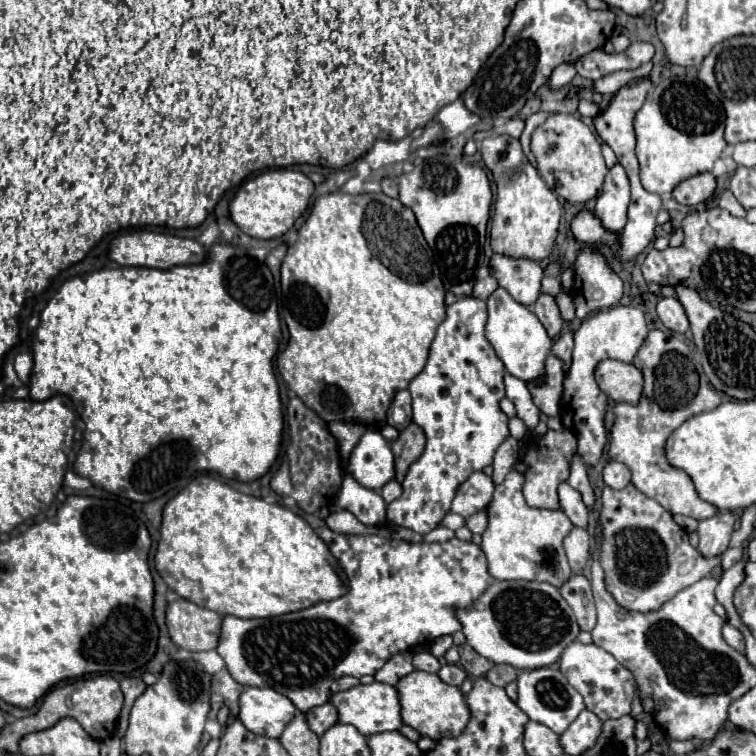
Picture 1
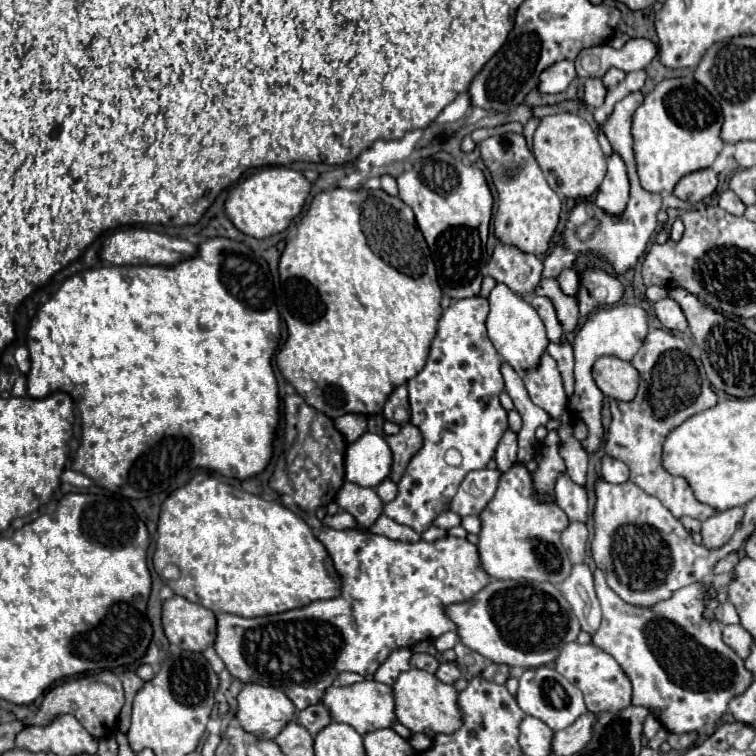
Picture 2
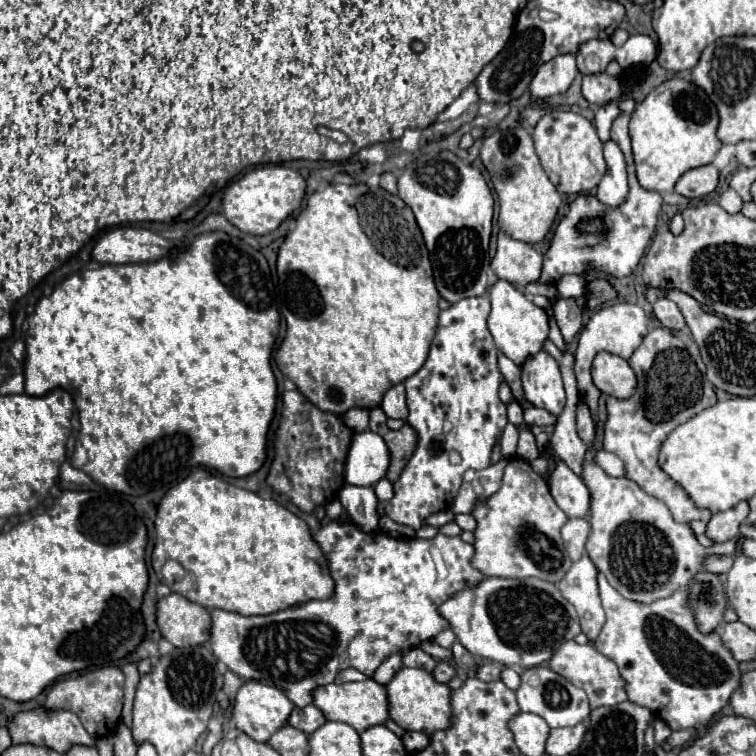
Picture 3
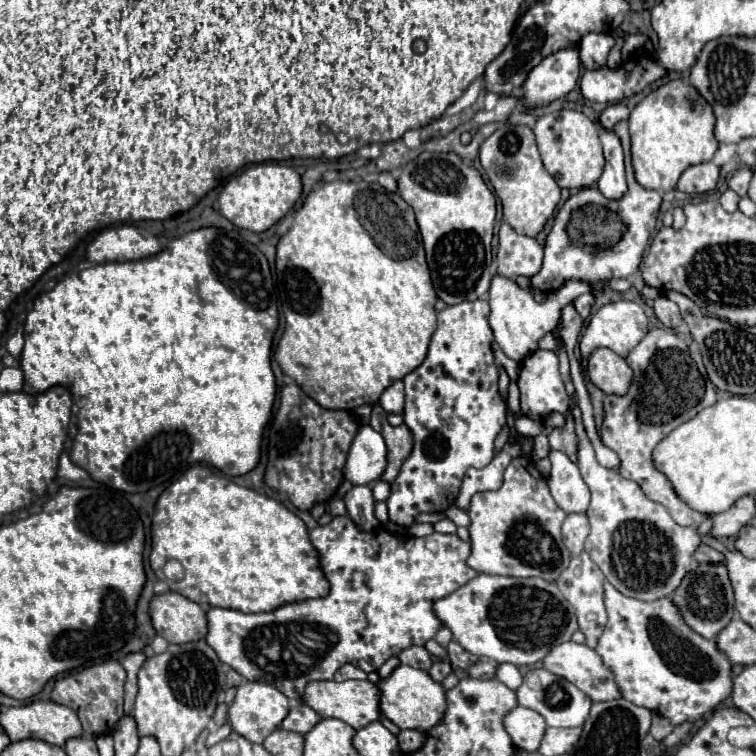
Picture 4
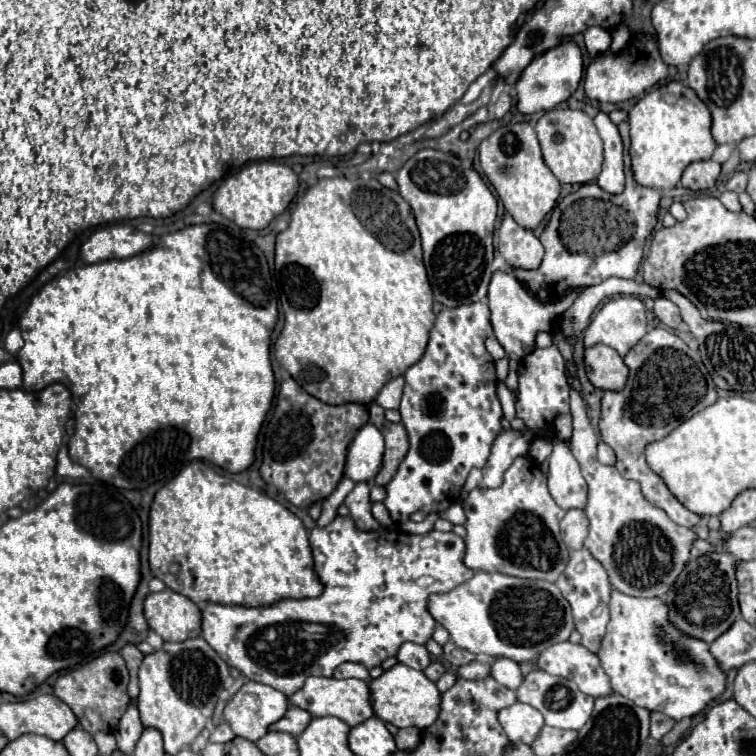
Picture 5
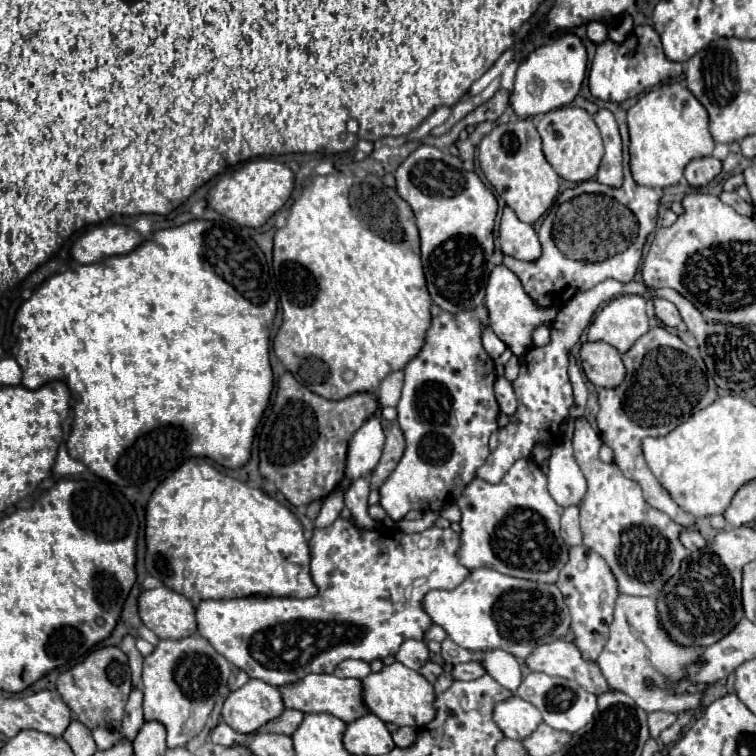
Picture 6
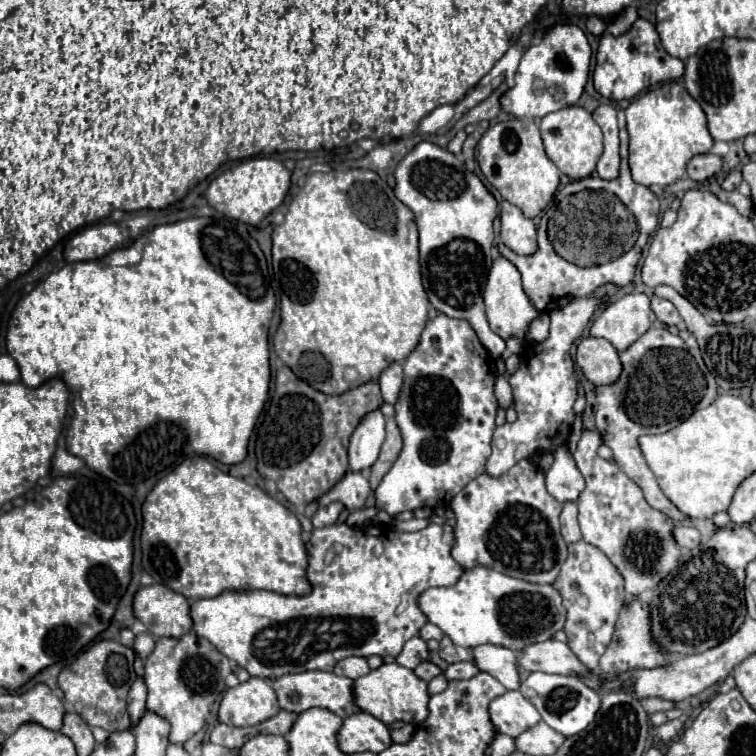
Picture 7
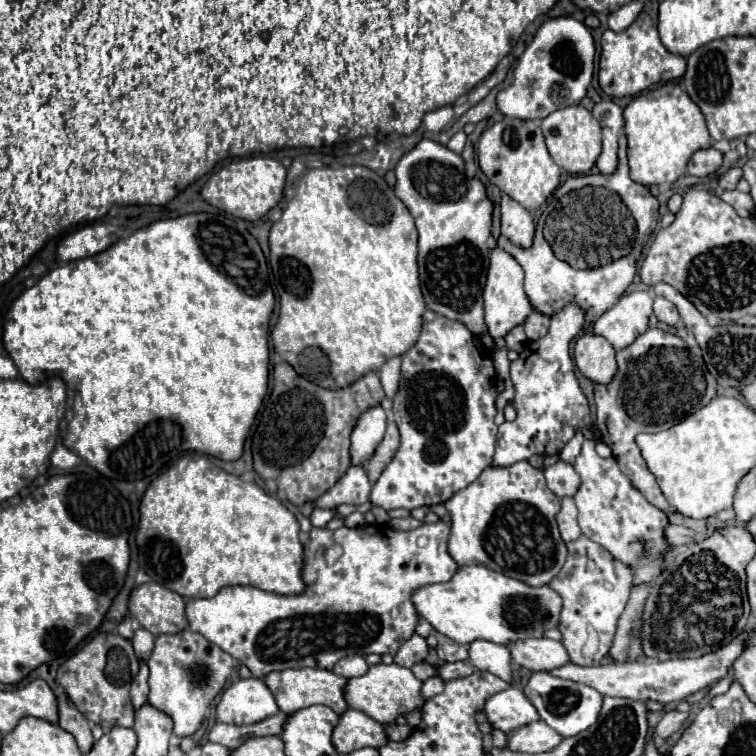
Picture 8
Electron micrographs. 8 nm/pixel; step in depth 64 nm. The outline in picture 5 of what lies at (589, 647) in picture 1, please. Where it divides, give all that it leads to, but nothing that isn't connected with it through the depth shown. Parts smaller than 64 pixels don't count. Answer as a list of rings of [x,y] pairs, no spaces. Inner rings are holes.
[[[558,642],[548,646],[540,652],[536,666],[552,676],[562,676],[576,682],[578,688],[592,698],[612,694],[610,680],[602,670],[598,656],[580,644]]]

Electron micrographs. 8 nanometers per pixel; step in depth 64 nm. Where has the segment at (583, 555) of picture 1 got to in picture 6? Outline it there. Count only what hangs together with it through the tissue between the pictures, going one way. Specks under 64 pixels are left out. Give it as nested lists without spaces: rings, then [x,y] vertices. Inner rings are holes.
[[[568,506],[564,508],[562,514],[562,536],[568,546],[582,544],[582,532],[580,532],[580,522],[578,522],[578,506]]]

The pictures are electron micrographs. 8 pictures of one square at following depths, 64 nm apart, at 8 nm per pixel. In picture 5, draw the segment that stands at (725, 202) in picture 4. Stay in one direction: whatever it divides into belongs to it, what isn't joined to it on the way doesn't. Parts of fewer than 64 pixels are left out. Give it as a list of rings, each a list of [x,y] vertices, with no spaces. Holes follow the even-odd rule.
[[[724,192],[724,194],[720,196],[720,202],[722,202],[730,212],[742,212],[742,204],[740,204],[736,192]]]

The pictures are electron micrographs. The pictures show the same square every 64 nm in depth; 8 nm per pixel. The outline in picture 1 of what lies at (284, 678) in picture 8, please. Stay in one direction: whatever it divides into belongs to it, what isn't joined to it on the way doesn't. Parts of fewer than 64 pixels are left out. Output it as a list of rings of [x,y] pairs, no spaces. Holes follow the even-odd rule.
[[[372,682],[372,684],[358,684],[344,692],[334,692],[330,696],[330,704],[338,710],[338,722],[352,724],[364,736],[372,736],[372,734],[386,732],[386,730],[398,730],[402,726],[398,692],[390,684]]]

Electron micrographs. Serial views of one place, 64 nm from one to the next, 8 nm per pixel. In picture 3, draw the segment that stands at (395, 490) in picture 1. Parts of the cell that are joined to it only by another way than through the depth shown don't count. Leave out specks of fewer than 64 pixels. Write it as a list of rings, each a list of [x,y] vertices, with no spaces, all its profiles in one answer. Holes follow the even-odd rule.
[[[382,478],[376,486],[374,486],[374,492],[376,492],[376,496],[378,496],[378,500],[380,502],[388,502],[390,498],[392,498],[392,482],[388,482],[386,478]]]

